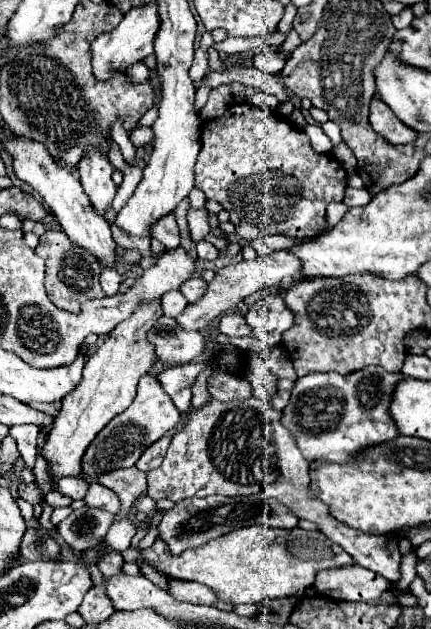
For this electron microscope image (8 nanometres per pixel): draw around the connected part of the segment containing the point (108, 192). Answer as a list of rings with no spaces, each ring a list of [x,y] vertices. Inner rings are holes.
[[[100,146],[86,152],[86,156],[78,164],[78,172],[82,188],[90,196],[92,206],[96,208],[98,214],[104,214],[106,208],[112,204],[112,198],[116,194],[116,184],[112,182],[114,166],[108,162]]]

